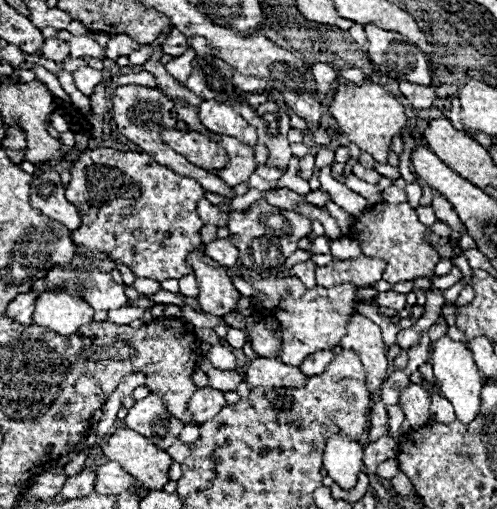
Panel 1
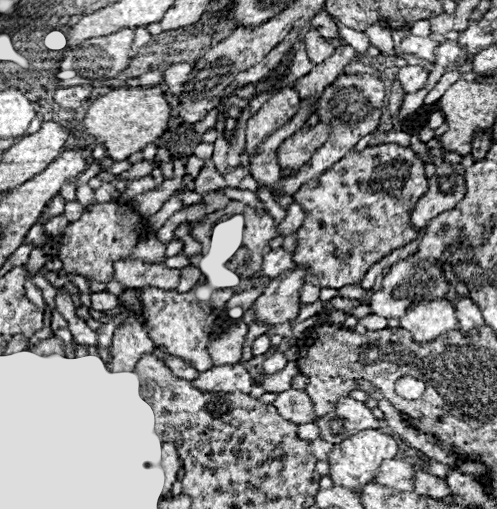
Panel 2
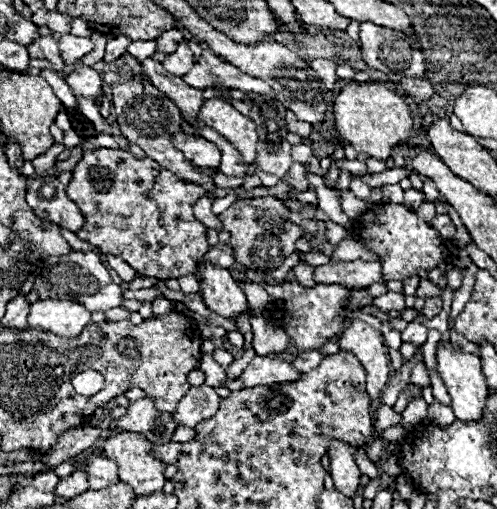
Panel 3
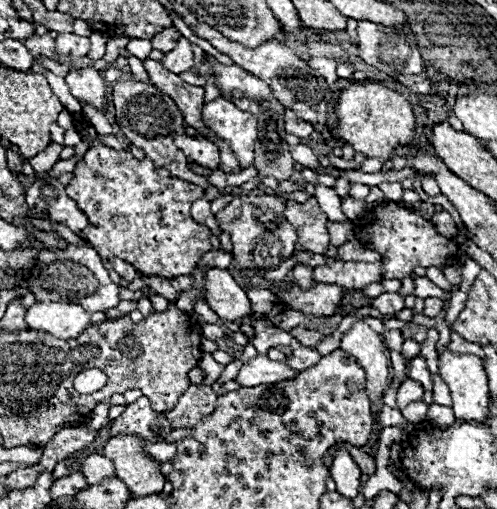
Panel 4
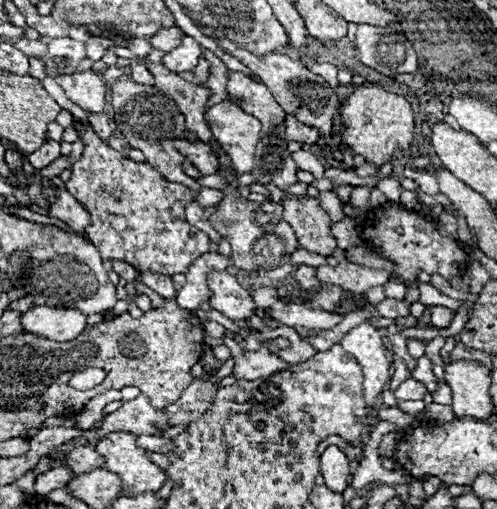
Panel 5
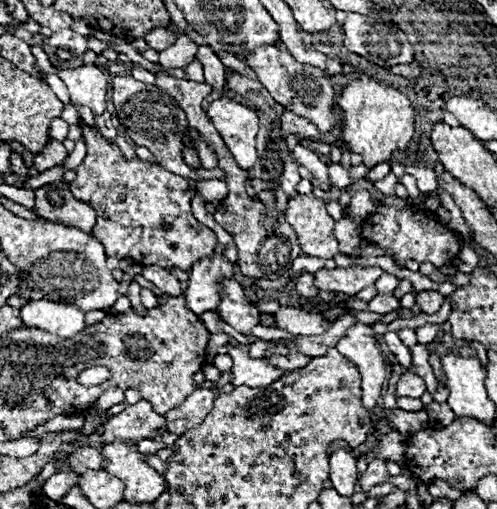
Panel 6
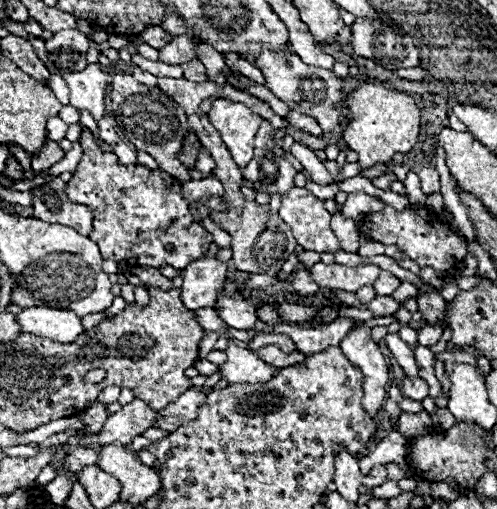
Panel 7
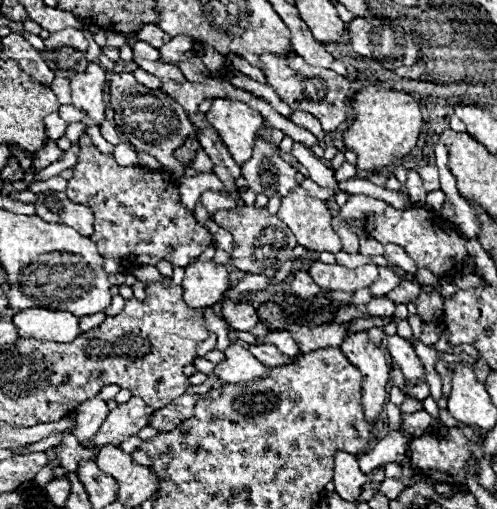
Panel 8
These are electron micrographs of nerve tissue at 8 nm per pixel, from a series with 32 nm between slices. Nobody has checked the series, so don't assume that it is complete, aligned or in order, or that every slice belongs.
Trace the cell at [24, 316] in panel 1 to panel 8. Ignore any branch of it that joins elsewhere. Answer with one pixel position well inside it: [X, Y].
[1, 333]

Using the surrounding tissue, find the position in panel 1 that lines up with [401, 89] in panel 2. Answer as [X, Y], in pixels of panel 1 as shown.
[96, 93]

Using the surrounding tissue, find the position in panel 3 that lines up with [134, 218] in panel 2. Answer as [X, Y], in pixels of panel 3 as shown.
[366, 219]

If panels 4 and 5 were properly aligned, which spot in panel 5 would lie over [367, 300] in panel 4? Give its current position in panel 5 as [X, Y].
[372, 303]

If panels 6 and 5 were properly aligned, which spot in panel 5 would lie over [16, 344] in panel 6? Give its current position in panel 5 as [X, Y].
[13, 351]

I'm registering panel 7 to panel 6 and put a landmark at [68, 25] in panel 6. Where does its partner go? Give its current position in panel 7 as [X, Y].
[71, 26]

